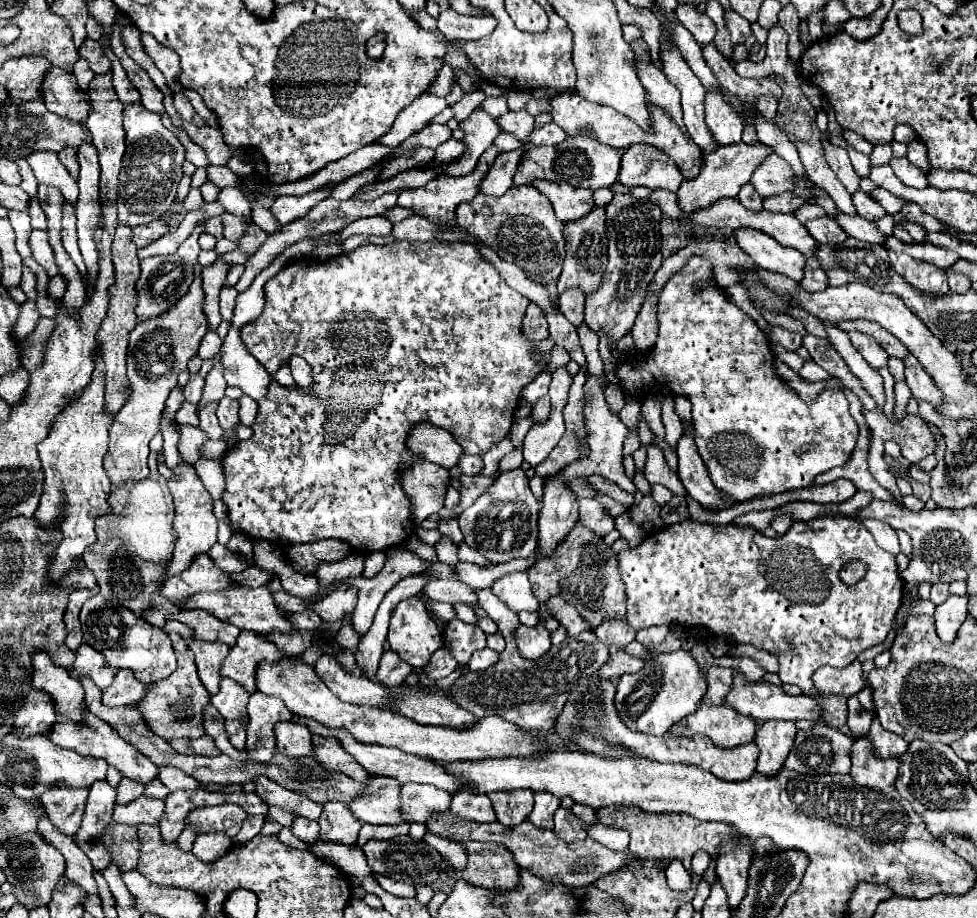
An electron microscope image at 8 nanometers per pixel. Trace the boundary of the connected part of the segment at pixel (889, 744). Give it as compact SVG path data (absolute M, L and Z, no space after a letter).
M876 716L872 720L870 732L868 732L868 742L874 748L874 756L878 756L882 760L886 760L886 758L898 758L908 748L908 742L902 740L900 736L896 736L894 732L884 730L882 724L876 720Z

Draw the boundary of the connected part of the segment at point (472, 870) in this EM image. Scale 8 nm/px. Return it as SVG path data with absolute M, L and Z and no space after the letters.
M466 842L468 864L462 872L454 872L448 866L452 878L468 880L476 886L494 890L518 890L520 870L512 858L512 852L498 842Z

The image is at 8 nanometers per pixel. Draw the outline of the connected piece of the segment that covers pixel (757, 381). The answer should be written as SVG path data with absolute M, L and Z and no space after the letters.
M692 256L688 260L688 264L664 284L664 288L658 294L658 338L656 338L654 346L648 352L644 352L644 354L638 354L638 352L624 354L618 360L616 376L620 380L620 388L628 394L628 402L640 402L640 396L636 392L652 394L652 392L658 392L662 388L668 388L668 390L672 390L676 394L682 394L682 396L686 396L692 402L692 428L694 428L694 442L696 442L698 454L704 460L704 464L708 468L708 474L710 474L712 482L716 484L716 488L722 490L724 494L730 494L736 502L744 502L744 500L748 500L752 496L768 496L768 494L774 494L774 492L784 492L784 490L812 486L812 480L814 480L816 474L822 474L822 472L826 472L826 470L830 470L834 466L844 466L850 460L850 454L852 454L852 450L856 446L856 440L858 440L858 424L850 416L848 400L844 398L840 388L828 388L812 404L804 404L792 392L792 388L782 378L778 378L778 374L774 370L774 354L770 350L766 334L758 328L758 324L744 310L740 310L736 304L732 304L728 300L726 292L714 280L712 264L704 256Z

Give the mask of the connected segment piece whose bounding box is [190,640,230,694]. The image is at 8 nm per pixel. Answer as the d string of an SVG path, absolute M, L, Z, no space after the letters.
M192 640L190 650L196 656L196 666L198 666L198 676L204 684L204 688L210 694L218 692L220 686L220 668L224 658L228 656L228 646L222 642L200 642Z

